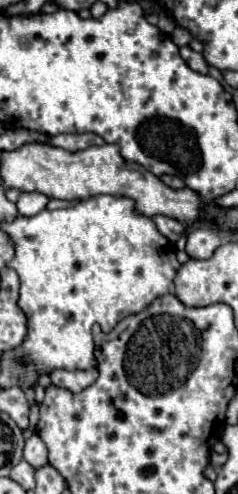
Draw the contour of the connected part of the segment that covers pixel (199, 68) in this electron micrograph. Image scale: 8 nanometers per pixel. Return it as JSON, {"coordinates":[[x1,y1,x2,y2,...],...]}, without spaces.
{"coordinates":[[182,46,180,48,180,56,186,60,186,64,196,70,196,72,202,72,202,74,208,74,208,64,204,60,204,56,200,52,194,52,190,46]]}

